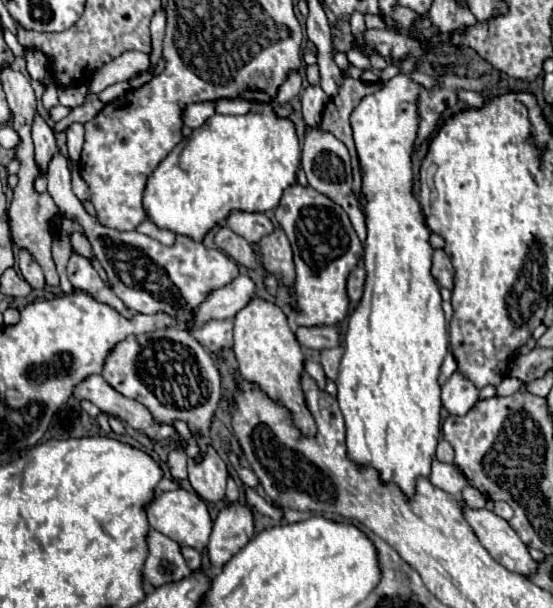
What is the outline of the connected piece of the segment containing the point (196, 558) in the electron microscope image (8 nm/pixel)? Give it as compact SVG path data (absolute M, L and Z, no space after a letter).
M181 547L181 551L183 551L183 557L185 557L185 561L187 561L187 565L189 565L191 569L197 569L197 567L201 565L201 555L199 555L199 551L195 551L195 549L191 549L191 547Z

